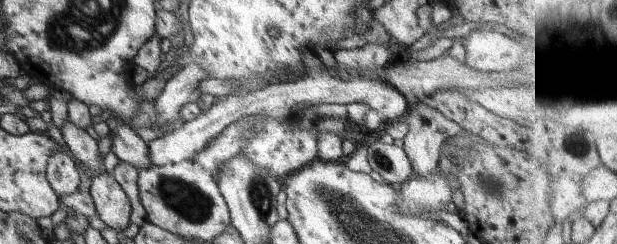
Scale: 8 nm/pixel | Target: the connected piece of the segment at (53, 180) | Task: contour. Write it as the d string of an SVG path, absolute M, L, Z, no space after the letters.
M55 152L47 162L46 177L58 197L67 197L79 190L79 172L75 161L66 152Z

